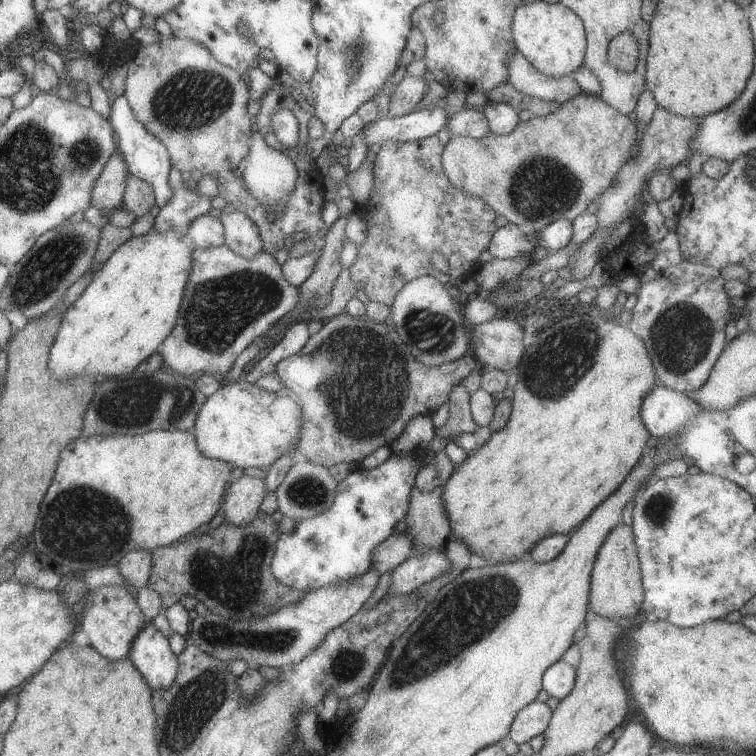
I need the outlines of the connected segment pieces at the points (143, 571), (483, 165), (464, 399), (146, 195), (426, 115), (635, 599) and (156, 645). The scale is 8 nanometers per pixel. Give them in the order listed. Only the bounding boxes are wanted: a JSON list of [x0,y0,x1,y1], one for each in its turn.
[[116,550,151,592],[441,92,637,234],[434,382,474,441],[121,173,156,217],[363,108,448,147],[588,523,644,620],[127,619,177,690]]

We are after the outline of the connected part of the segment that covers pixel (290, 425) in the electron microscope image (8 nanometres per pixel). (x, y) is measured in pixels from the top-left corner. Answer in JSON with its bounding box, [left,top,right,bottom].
[192,380,301,470]

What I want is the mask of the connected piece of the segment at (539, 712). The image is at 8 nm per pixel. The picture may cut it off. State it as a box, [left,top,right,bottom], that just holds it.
[507,701,552,745]

